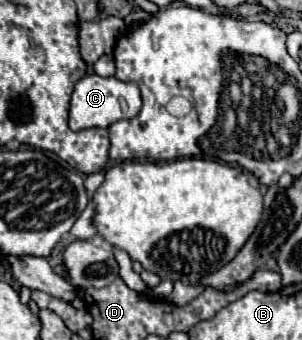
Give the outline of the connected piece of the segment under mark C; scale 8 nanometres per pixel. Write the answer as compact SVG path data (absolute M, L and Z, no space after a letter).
M98 74L84 76L72 92L70 100L70 128L72 130L84 130L84 128L108 128L110 124L124 120L124 118L134 118L138 114L138 108L142 106L140 92L136 84L126 84L112 78L102 78Z

